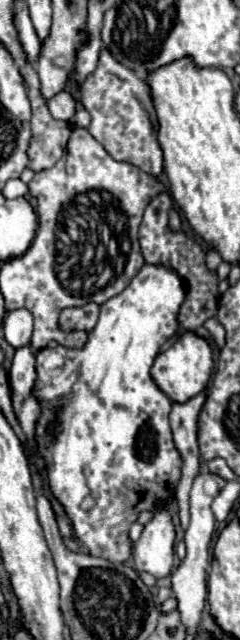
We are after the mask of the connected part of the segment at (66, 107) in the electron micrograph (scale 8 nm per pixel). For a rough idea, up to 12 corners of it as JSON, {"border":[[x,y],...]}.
{"border":[[62,90],[48,100],[56,120],[68,122],[74,116],[76,100]]}

